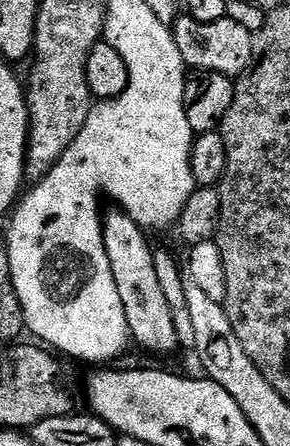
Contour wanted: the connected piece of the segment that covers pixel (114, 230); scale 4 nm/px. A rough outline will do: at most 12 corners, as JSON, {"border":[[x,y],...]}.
{"border":[[119,208],[103,215],[106,256],[133,343],[181,349],[154,246]]}

